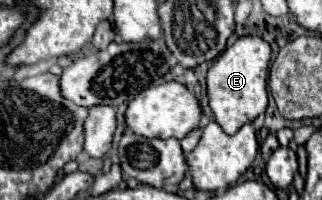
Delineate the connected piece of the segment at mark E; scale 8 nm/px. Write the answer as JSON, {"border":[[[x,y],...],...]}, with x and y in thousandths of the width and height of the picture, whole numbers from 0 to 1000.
{"border":[[[748,185],[705,235],[643,355],[643,485],[668,605],[705,675],[724,675],[748,625],[823,565],[829,535],[829,375],[842,235],[811,185]]]}

